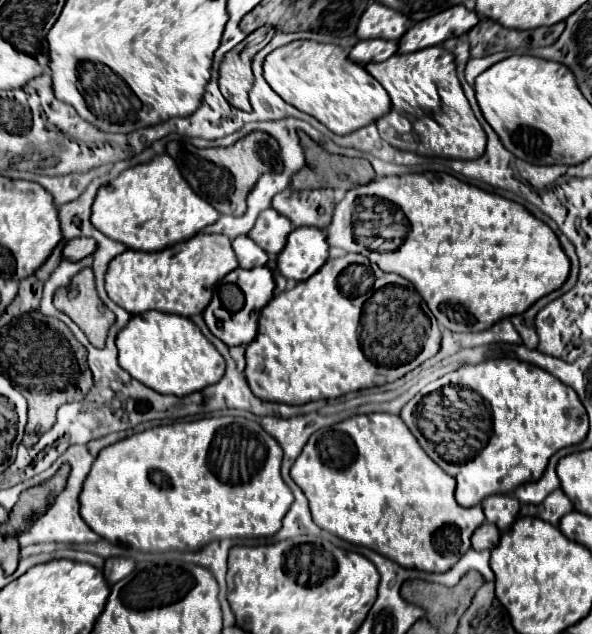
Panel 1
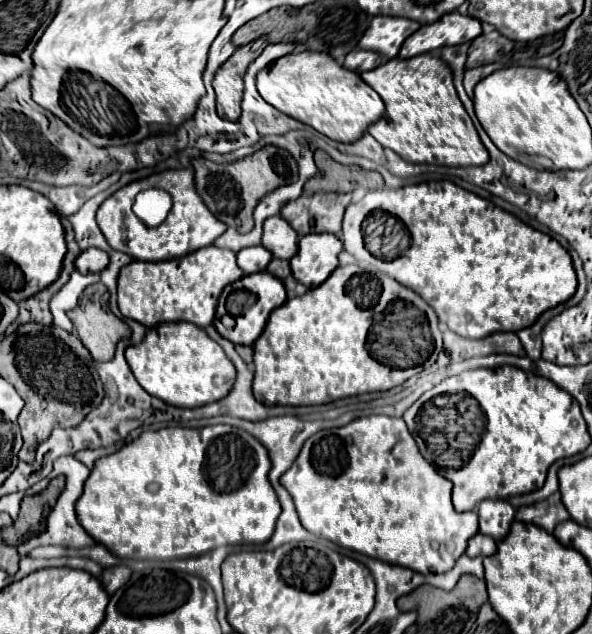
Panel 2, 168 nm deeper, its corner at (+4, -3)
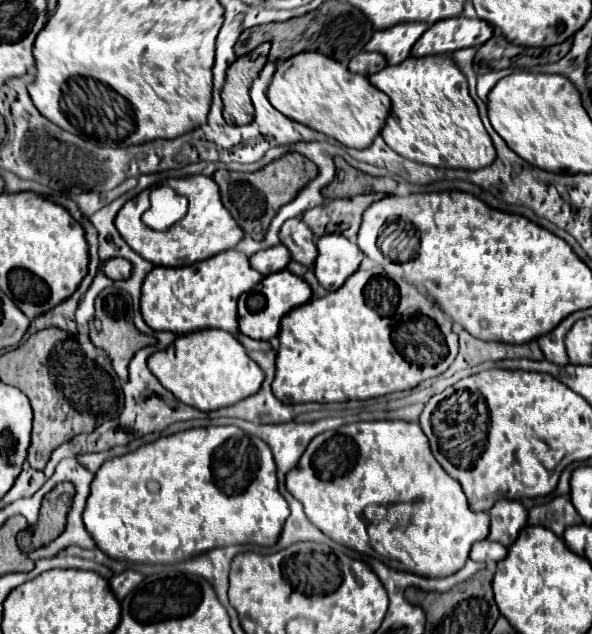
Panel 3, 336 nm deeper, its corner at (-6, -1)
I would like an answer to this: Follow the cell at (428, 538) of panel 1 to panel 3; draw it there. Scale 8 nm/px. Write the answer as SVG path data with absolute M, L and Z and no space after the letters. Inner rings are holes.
M369 421L325 431L307 445L297 465L287 473L287 489L301 501L309 521L335 543L375 557L391 569L421 577L439 579L457 573L469 559L473 543L489 535L487 513L473 513L469 509L461 485L435 463L419 423ZM399 521L407 521L407 529L399 529Z

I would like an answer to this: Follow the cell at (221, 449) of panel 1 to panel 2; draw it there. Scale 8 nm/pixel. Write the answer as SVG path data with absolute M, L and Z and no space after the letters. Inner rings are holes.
M213 425L213 427L203 427L201 431L179 429L179 427L173 427L173 429L169 427L169 429L161 429L161 431L145 431L137 441L125 445L115 455L107 455L107 457L97 459L89 479L85 481L83 495L79 497L79 501L75 505L77 519L97 543L105 545L113 555L127 557L127 559L161 559L161 561L167 561L167 559L203 555L205 551L211 551L213 547L221 547L221 545L243 545L243 543L259 543L261 545L273 535L277 515L281 513L277 493L273 491L273 487L269 483L269 471L271 471L269 451L263 447L263 443L259 443L253 435L249 435L247 431L243 431L239 427Z

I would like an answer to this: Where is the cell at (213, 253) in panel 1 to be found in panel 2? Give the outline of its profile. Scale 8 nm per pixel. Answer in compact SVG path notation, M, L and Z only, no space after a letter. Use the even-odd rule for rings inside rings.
M215 245L201 247L171 261L131 261L117 277L117 305L123 317L139 321L145 327L153 327L163 321L189 321L193 325L207 327L213 321L215 305L223 287L241 275L243 271L235 263L235 253Z

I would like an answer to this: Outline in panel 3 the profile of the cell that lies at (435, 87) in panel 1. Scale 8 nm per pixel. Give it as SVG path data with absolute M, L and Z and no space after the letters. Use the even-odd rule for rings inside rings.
M451 55L407 57L403 63L389 65L371 75L369 81L387 93L393 103L391 117L383 127L381 137L401 157L433 167L467 171L483 169L495 161L493 141L467 91L467 79Z

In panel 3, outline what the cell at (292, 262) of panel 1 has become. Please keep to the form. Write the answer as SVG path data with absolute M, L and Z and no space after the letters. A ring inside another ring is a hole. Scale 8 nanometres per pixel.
M321 237L317 249L319 257L315 261L315 275L327 291L337 291L363 261L361 249L345 237Z

